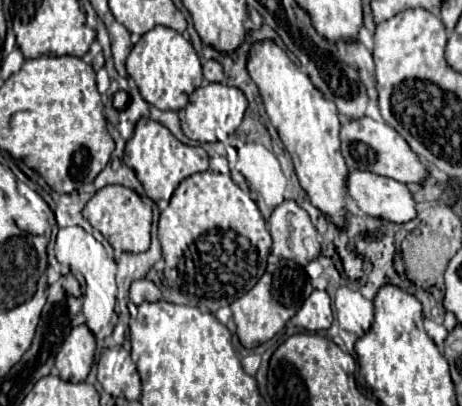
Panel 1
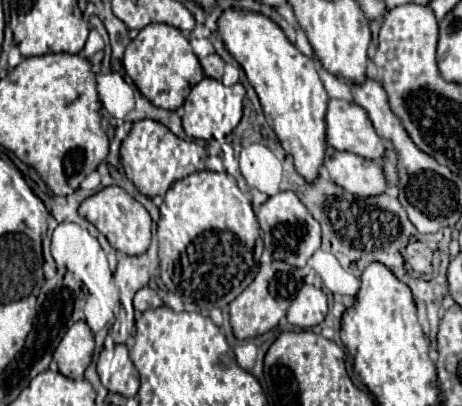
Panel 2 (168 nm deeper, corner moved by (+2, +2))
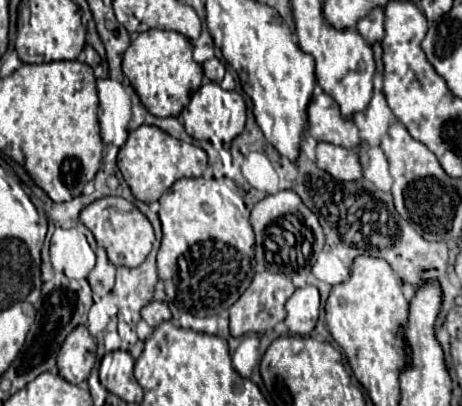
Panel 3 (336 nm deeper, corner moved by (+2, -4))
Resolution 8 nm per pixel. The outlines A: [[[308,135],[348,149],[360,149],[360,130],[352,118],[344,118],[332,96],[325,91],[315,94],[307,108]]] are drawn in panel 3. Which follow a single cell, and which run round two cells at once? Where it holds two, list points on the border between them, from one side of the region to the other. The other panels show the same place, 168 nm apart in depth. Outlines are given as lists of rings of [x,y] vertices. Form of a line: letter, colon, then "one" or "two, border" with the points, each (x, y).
A: one

